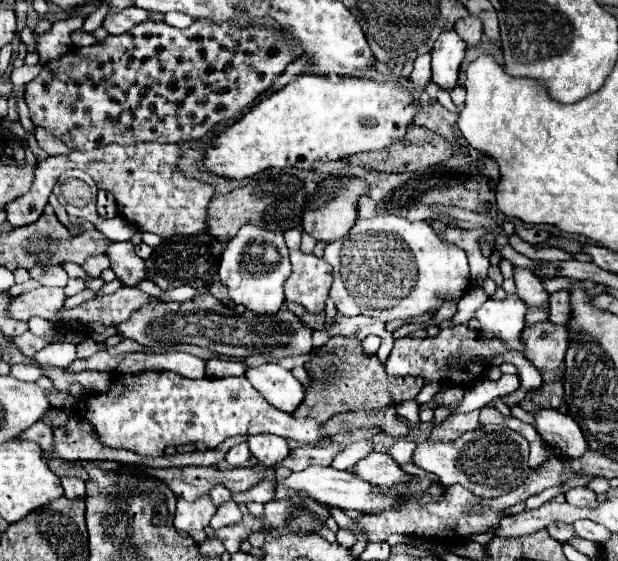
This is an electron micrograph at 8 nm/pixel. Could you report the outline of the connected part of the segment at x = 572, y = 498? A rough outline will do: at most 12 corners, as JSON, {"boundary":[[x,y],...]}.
{"boundary":[[571,487],[565,499],[571,505],[595,505],[597,495],[589,487]]}

